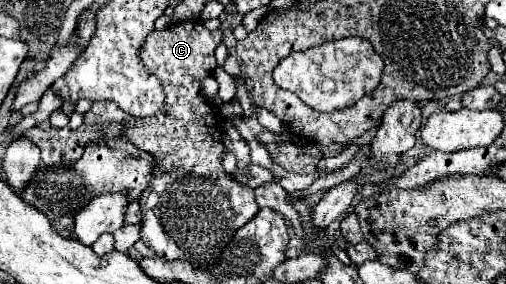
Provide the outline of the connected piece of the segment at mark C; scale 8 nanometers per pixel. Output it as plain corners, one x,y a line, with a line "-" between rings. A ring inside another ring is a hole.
188,20
180,24
172,24
170,28
162,32
150,32
146,36
146,42
140,48
140,58
144,60
144,66
162,80
162,88
166,94
166,100
162,104
162,110
158,114
152,114
150,120
132,118
130,114
124,114
120,106
114,106
114,102
98,100
92,102
90,110
84,114
86,126
110,126
110,124
124,124
122,138
130,140
140,150
154,156
154,182
142,192
138,198
140,210
142,210
142,224
140,224
140,238
160,256
166,260
186,260
196,268
210,268
214,266
226,244
230,242
232,234
246,224
254,214
258,212
258,204
254,200
254,190
248,186
242,186
232,174
228,174
222,168
222,158
226,154
226,146
222,146
222,128
218,128
218,112
214,106
210,106
204,96
200,94
202,80
208,78
216,68
214,50
222,42
222,32
210,32
200,20

